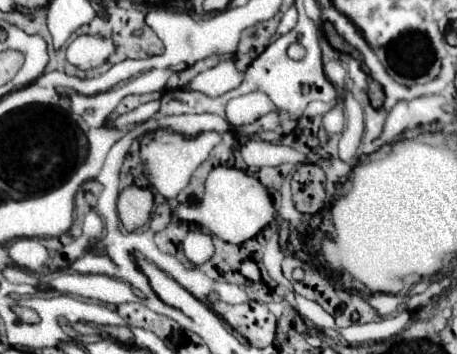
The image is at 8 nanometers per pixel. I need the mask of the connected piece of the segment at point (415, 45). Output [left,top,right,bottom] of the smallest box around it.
[383,31,435,77]

